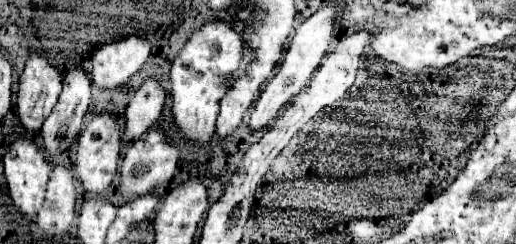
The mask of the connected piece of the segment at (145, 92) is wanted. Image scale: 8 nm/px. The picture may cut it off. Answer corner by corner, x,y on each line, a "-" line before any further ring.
154,78
146,80
126,106
124,112
126,138
134,142
144,132
148,132
152,124
156,124
156,120
160,118
162,106
164,106
164,88

